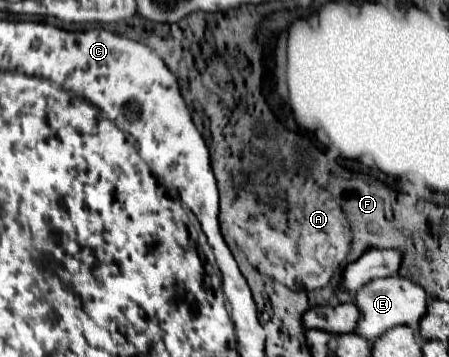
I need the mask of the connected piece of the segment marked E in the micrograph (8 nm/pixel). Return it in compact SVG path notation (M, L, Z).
M392 275L392 277L386 277L386 279L372 279L364 287L360 287L354 293L352 303L360 309L360 319L356 323L354 333L372 341L372 339L376 339L378 335L382 335L384 331L388 331L390 327L396 327L396 325L416 327L418 319L422 319L422 315L426 313L428 295L422 287L418 287L410 279L400 277L400 275Z

